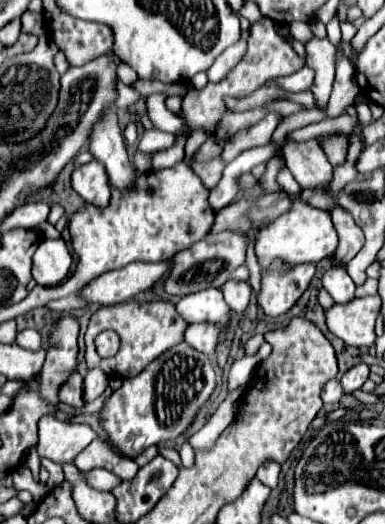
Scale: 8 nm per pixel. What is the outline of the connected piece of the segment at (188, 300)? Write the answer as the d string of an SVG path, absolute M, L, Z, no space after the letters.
M206 288L200 292L188 294L188 296L180 298L180 302L176 304L176 310L188 324L210 322L210 324L222 326L218 342L224 340L232 310L228 310L228 304L224 302L220 288Z

